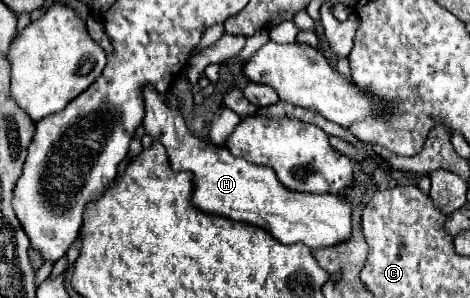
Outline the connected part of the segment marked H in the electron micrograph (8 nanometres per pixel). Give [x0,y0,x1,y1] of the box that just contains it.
[144,85,352,249]

